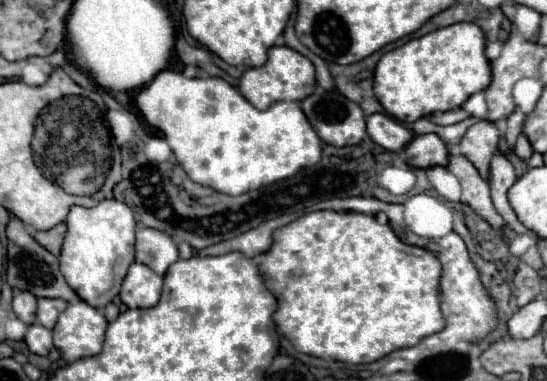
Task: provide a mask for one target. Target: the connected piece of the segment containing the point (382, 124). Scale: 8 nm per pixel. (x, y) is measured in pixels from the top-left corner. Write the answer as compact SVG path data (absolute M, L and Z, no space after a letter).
M374 113L366 117L366 131L374 143L388 151L400 151L414 137L412 131L408 131L396 119L384 113Z

